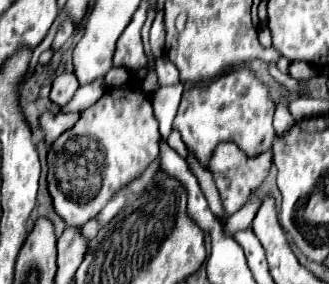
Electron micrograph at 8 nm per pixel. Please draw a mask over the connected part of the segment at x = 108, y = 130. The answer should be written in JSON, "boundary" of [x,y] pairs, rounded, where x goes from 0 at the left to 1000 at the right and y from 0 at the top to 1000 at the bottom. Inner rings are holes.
{"boundary":[[[356,306],[331,313],[289,370],[246,398],[240,440],[216,461],[198,461],[149,525],[143,574],[149,574],[149,680],[161,694],[161,722],[173,757],[216,799],[246,799],[271,771],[283,771],[331,708],[337,694],[410,637],[441,588],[483,546],[483,454],[477,419],[459,377],[459,335],[441,335],[422,306]]]}

